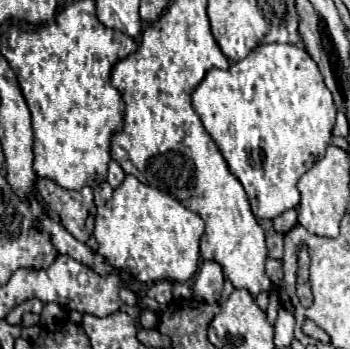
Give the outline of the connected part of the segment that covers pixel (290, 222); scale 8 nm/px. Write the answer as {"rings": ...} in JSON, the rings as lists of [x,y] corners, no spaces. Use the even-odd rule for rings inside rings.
{"rings":[[[292,208],[292,210],[286,210],[286,212],[282,212],[280,216],[276,216],[274,220],[274,230],[276,232],[280,232],[280,234],[286,234],[296,222],[298,222],[298,212]]]}

